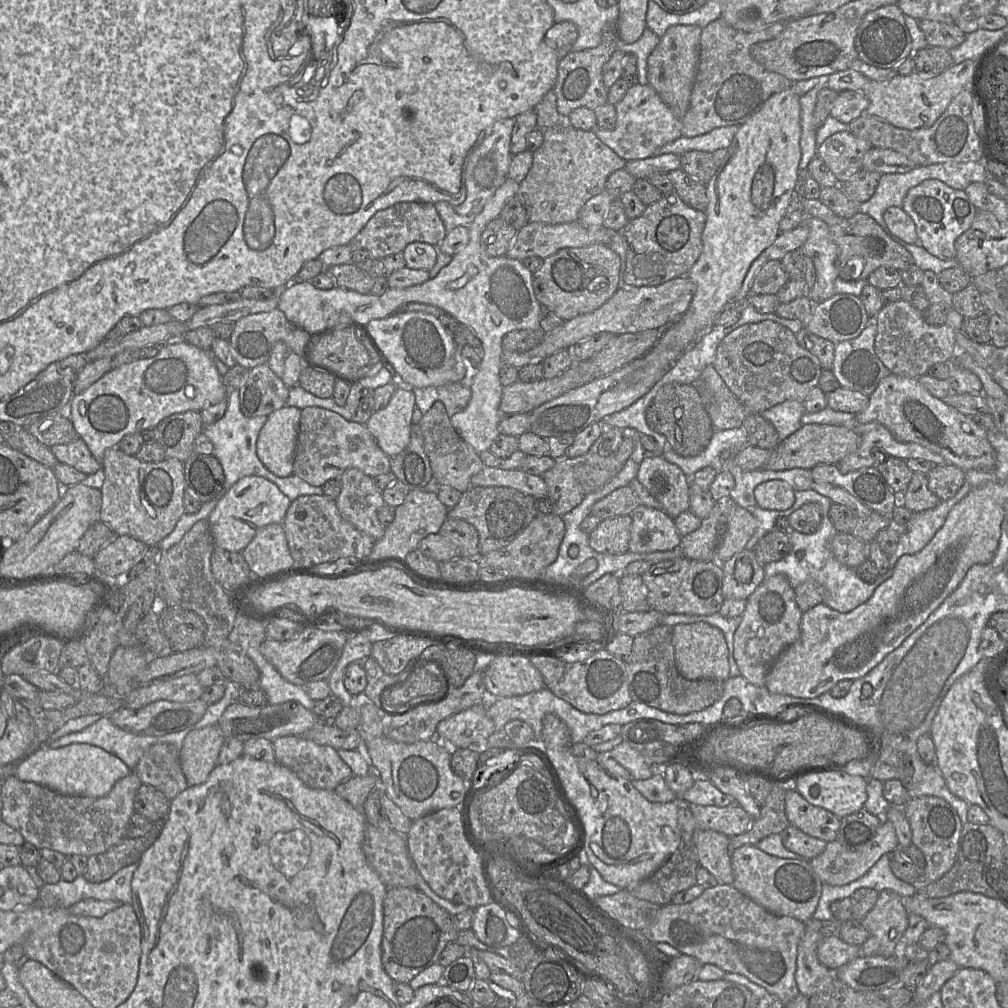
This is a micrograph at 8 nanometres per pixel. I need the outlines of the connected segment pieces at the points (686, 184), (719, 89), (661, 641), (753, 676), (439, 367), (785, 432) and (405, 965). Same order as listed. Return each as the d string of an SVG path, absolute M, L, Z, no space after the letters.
M682 169L672 170L668 175L673 182L674 191L686 205L699 211L706 210L708 205L706 185Z
M722 18L710 22L700 36L700 61L690 104L682 119L682 136L695 137L724 126L741 125L773 94L789 89L794 82L767 70L750 53L750 47L779 35L791 20L782 20L753 32L733 28Z
M659 624L634 637L632 652L625 661L632 701L674 714L688 714L704 710L722 696L725 681L688 680L682 677L676 668L672 636L673 627Z
M784 575L765 578L746 600L741 623L734 634L734 658L741 675L748 682L756 686L764 686L765 678L774 662L788 646L799 639L802 614L796 603L794 587Z
M401 310L382 319L373 319L366 325L404 384L413 388L425 388L453 383L451 378L456 343L436 316L424 312Z
M786 400L763 411L761 415L774 425L781 442L802 426L801 418L805 412L804 402Z
M388 888L383 905L382 965L395 983L409 984L420 972L438 962L445 947L457 941L454 917L418 888Z

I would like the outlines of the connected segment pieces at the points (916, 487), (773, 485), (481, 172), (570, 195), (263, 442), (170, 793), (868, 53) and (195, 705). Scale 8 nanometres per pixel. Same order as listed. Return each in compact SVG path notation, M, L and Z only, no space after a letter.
M914 472L907 490L899 495L899 503L913 513L935 508L941 500L928 489L927 475Z
M769 480L756 486L754 496L757 505L766 510L783 511L795 502L795 491L785 481Z
M504 118L497 121L492 131L472 152L465 168L465 186L467 195L463 203L453 205L447 201L439 201L434 206L443 221L446 232L457 226L469 226L474 218L483 210L488 200L508 178L508 170L512 153L510 142L515 118Z
M562 119L561 123L543 130L543 143L533 152L532 166L520 183L515 196L521 201L528 214L529 222L562 224L578 220L579 213L586 202L605 190L610 174L625 168L626 160L619 157L610 147L604 144L594 131L577 129Z
M285 405L267 416L259 432L256 443L257 457L278 477L293 474L300 414L301 409Z
M172 744L150 746L132 772L142 783L162 791L169 800L189 787L180 765L179 750Z
M889 4L868 12L862 19L855 38L858 58L879 68L894 68L912 54L912 39L904 13L897 4Z
M201 698L184 703L158 700L137 710L122 707L109 717L120 728L143 735L162 736L192 727L201 720L208 706Z

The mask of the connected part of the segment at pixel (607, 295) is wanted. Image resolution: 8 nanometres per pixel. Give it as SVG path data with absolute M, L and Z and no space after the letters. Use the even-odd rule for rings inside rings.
M591 244L591 245L585 246L585 247L563 248L563 249L559 250L558 252L556 252L555 254L543 259L543 263L540 266L540 268L533 273L532 285L533 285L535 296L537 298L537 300L541 303L541 305L546 306L548 309L553 311L556 315L558 315L562 320L564 320L564 321L571 320L580 314L586 314L586 313L597 310L605 302L607 302L614 295L614 293L619 289L619 287L620 287L620 257L609 246L603 245L603 244ZM596 276L605 277L608 280L608 285L604 286L604 288L603 287L593 287L593 291L590 291L588 289L588 285L592 281L592 279Z

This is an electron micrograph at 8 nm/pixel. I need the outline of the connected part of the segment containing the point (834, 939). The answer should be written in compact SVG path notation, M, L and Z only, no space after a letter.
M836 935L823 937L817 949L818 960L831 971L861 955L861 946L848 944Z

